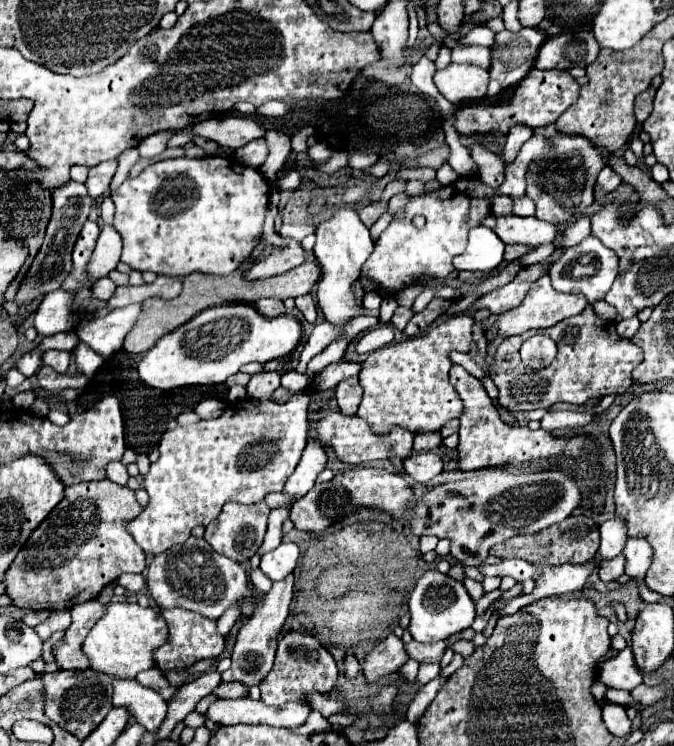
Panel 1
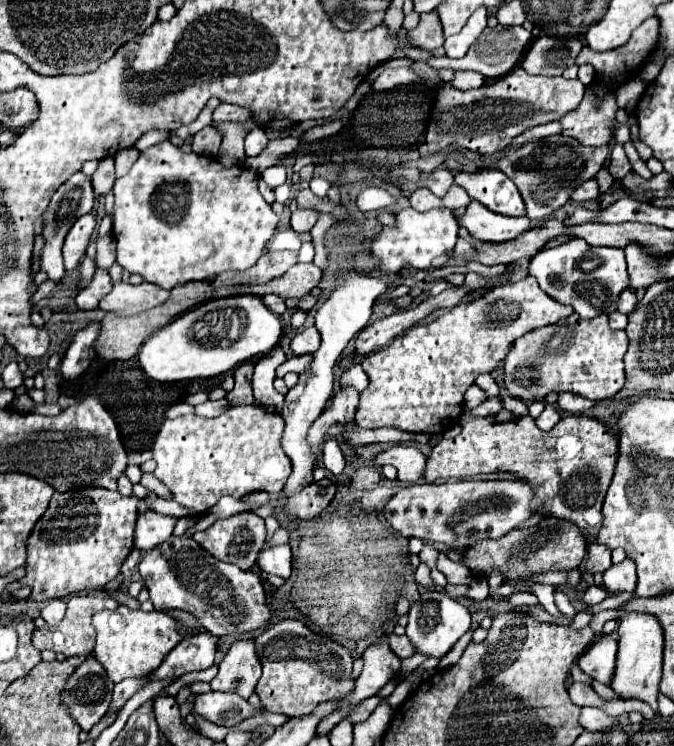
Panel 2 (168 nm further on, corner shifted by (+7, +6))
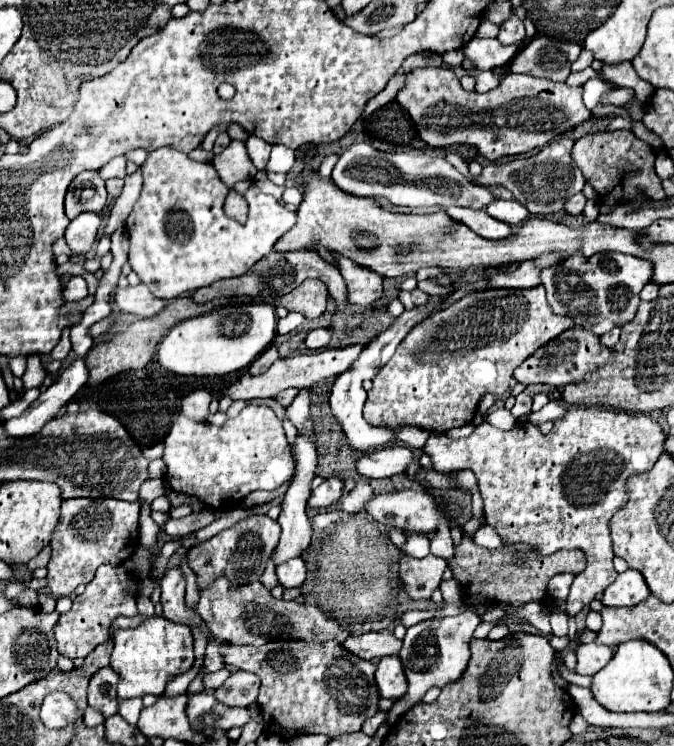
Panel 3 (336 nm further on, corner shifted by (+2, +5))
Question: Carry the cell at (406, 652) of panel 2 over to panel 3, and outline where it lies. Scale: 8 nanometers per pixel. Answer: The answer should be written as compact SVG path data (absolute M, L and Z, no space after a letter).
M368 632L356 638L354 636L346 638L342 646L346 646L346 650L358 654L364 660L372 660L382 656L398 656L402 650L402 640L386 632Z

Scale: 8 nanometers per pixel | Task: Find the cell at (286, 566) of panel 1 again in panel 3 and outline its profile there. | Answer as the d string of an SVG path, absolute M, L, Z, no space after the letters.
M300 556L284 562L284 564L278 564L276 566L276 576L280 580L280 584L284 588L296 588L296 586L302 586L304 578L306 578L306 566L304 566L304 560Z

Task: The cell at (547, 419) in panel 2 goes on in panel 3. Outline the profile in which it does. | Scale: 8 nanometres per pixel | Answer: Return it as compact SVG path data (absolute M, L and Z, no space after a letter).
M550 400L542 410L538 410L538 412L532 412L530 416L528 416L528 420L532 422L532 424L542 424L542 422L556 422L556 420L560 420L562 416L566 414L566 408L564 408L564 404L562 402L558 402L558 400Z

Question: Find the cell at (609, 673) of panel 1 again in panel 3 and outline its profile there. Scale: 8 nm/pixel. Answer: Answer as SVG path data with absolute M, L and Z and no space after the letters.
M598 642L580 644L578 650L576 650L576 656L578 656L576 672L594 676L596 672L600 672L612 660L614 648L608 646L608 644L598 644Z

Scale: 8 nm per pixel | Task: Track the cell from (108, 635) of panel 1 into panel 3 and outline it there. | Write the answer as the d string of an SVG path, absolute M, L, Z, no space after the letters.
M150 616L136 628L118 628L112 634L114 652L110 656L110 666L120 674L118 700L128 700L136 696L156 694L162 696L168 676L184 674L194 664L192 632L188 626L166 622L164 616Z

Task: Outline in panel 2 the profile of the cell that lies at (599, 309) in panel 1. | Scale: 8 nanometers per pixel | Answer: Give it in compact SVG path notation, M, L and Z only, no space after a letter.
M625 289L623 293L621 293L621 299L619 299L619 307L617 307L617 311L621 311L621 313L631 313L633 309L635 309L635 305L637 305L637 295L635 295L635 291L629 291L629 289Z

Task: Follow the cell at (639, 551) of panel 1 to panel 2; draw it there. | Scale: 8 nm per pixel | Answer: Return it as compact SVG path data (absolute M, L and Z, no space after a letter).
M625 559L619 565L613 565L603 573L603 585L611 595L619 593L635 593L637 587L637 575L635 575L635 565L633 559Z

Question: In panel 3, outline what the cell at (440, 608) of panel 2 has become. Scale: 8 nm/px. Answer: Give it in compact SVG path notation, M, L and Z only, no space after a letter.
M462 614L462 616L446 616L446 618L430 618L422 620L408 628L402 646L402 666L408 678L408 692L406 694L426 694L432 686L444 686L454 678L460 678L462 670L470 660L470 640L480 624L478 614Z

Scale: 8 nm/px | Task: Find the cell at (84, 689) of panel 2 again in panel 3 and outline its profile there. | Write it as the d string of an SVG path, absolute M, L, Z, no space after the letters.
M106 666L94 672L88 684L88 706L102 712L104 718L110 718L118 712L118 700L116 700L116 684L118 674Z

